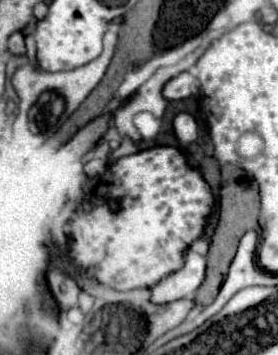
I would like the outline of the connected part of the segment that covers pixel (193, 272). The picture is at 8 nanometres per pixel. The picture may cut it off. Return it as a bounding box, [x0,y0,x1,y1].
[151,249,206,305]

